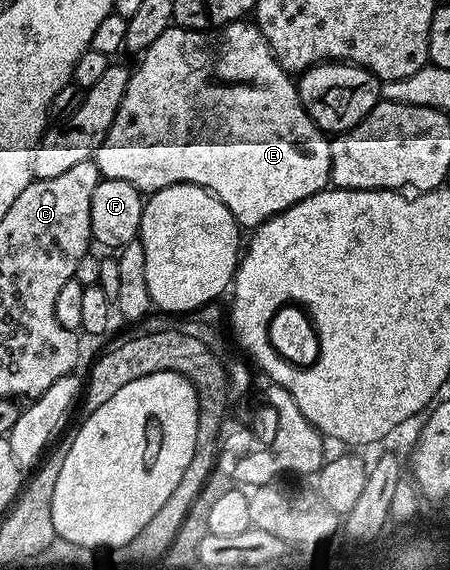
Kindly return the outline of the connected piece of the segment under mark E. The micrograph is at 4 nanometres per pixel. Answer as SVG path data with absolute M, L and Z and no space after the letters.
M256 22L227 23L211 31L192 31L189 27L174 25L167 28L163 37L159 37L155 45L147 48L140 59L141 64L137 68L135 66L132 68L127 93L123 93L123 105L119 105L119 113L115 113L115 121L107 137L99 145L95 156L97 170L104 178L131 181L131 185L135 185L143 193L152 193L176 183L193 183L197 187L206 187L215 198L223 201L223 205L227 205L227 209L231 209L238 224L245 229L256 229L260 223L267 222L272 215L278 215L291 205L324 191L330 186L331 153L326 132L315 126L312 117L305 111L297 92L296 82L285 83L287 72L281 68L279 61L271 53Z

